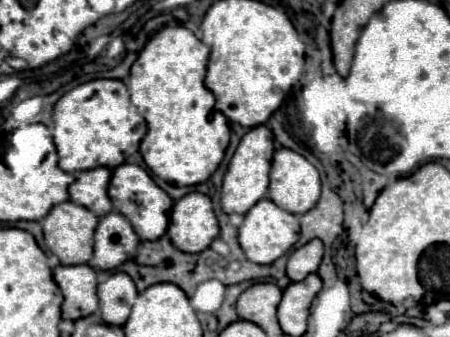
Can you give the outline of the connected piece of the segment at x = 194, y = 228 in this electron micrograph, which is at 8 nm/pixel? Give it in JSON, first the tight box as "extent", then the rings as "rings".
{"extent":[169,193,219,253],"rings":[[[187,193],[173,205],[169,239],[179,251],[199,253],[219,235],[219,223],[211,199],[203,193]]]}

